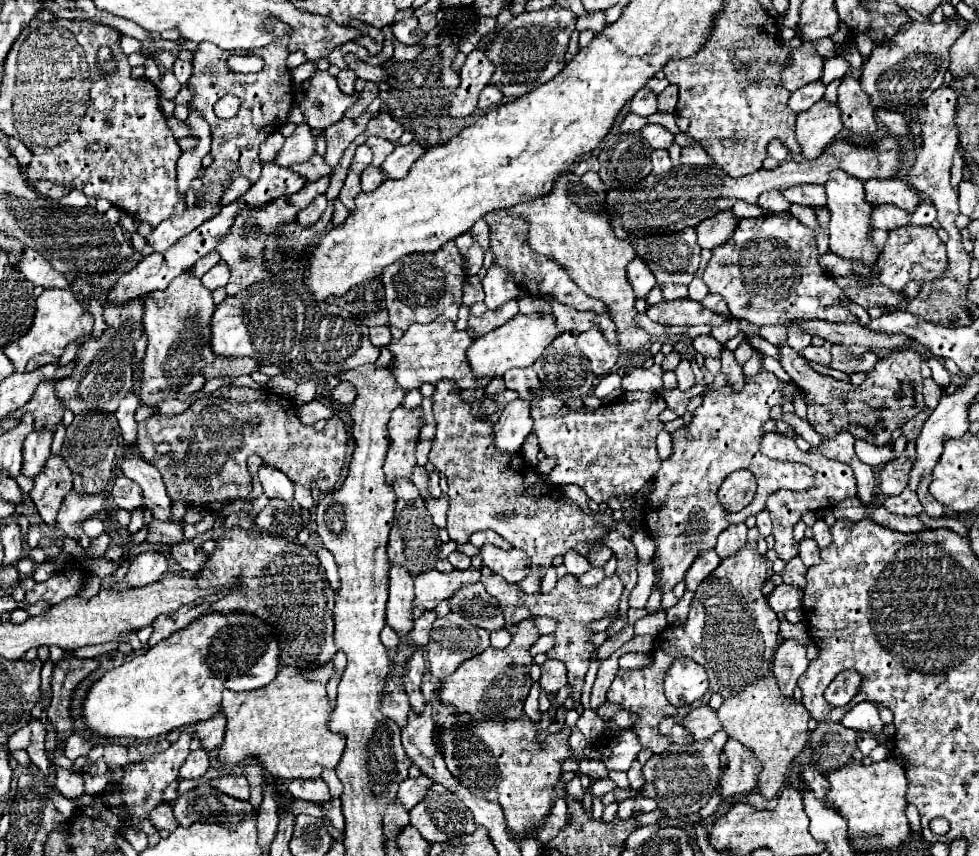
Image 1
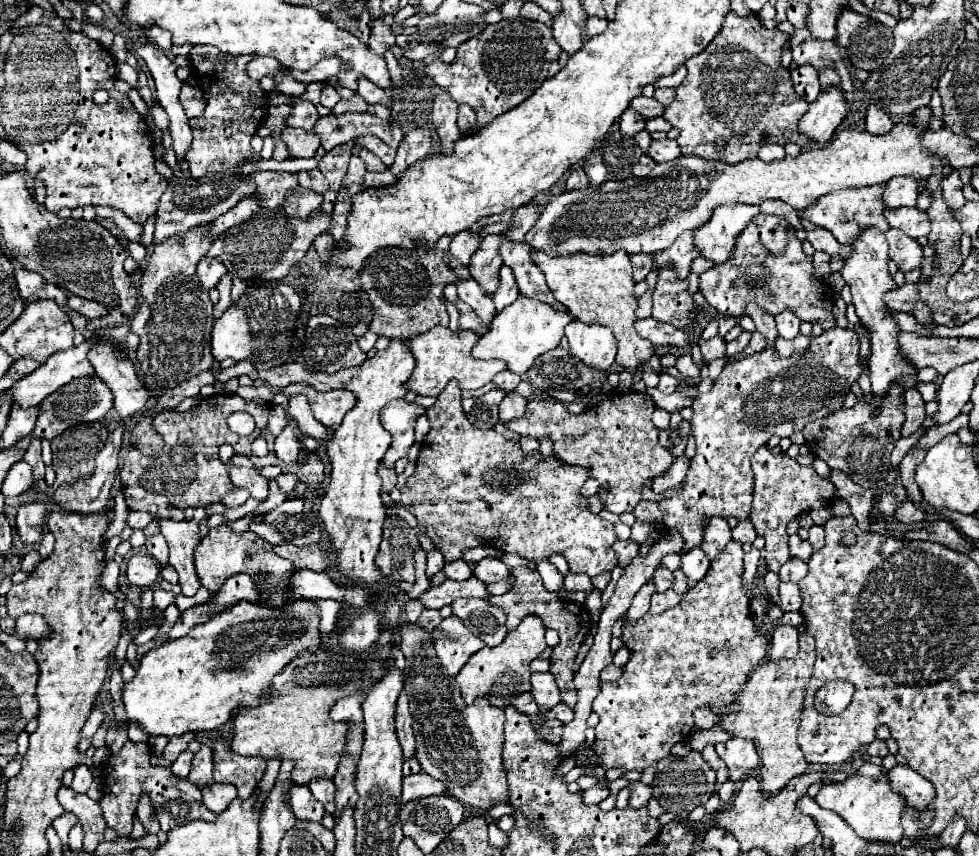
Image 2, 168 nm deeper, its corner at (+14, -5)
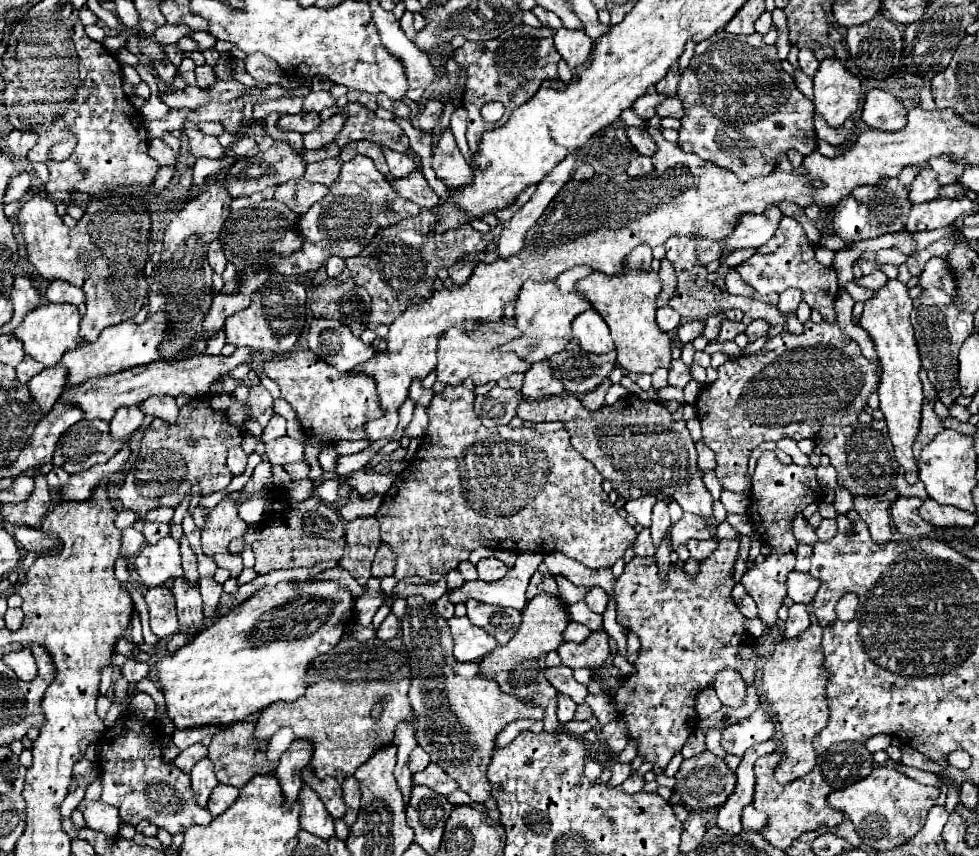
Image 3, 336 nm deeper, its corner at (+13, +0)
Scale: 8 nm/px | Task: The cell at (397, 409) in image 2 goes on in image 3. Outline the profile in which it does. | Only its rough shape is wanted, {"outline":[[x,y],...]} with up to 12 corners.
{"outline":[[413,382],[409,398],[415,406],[429,406],[435,392]]}

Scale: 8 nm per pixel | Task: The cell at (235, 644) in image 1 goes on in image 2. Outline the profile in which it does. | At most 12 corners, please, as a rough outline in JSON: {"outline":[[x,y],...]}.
{"outline":[[310,599],[250,601],[150,649],[124,685],[150,735],[212,731],[320,649]]}

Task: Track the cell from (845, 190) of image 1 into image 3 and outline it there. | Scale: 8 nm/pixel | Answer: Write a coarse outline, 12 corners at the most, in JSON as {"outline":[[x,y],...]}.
{"outline":[[887,280],[859,326],[881,368],[879,410],[915,484],[923,388],[907,286]]}

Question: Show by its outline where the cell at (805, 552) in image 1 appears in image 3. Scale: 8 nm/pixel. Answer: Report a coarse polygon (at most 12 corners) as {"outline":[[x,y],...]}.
{"outline":[[797,514],[793,534],[797,542],[815,544],[817,536],[809,522]]}

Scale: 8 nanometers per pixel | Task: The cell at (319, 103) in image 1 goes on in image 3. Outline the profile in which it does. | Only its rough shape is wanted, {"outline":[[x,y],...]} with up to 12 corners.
{"outline":[[315,112],[283,114],[279,128],[311,132],[321,122]]}

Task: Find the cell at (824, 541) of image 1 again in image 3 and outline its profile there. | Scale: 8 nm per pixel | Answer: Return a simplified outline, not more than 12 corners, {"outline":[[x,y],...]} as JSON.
{"outline":[[823,520],[815,532],[819,542],[835,536],[835,520]]}

